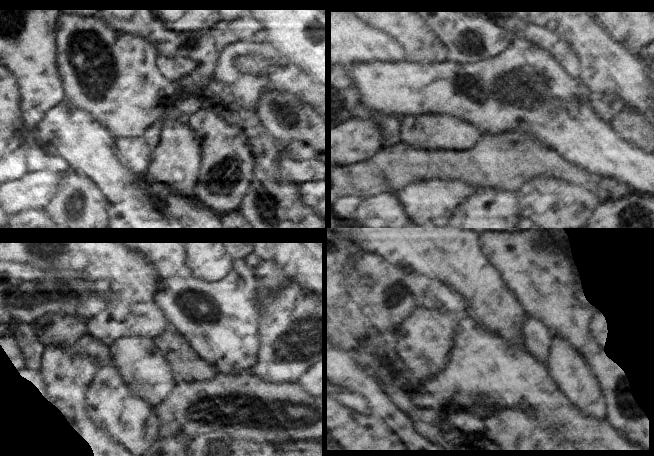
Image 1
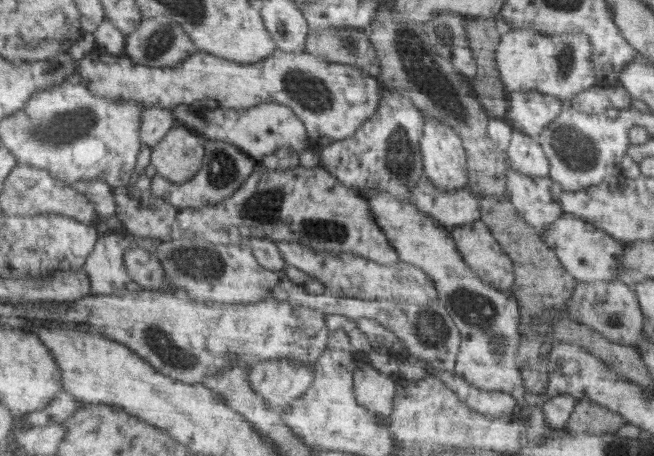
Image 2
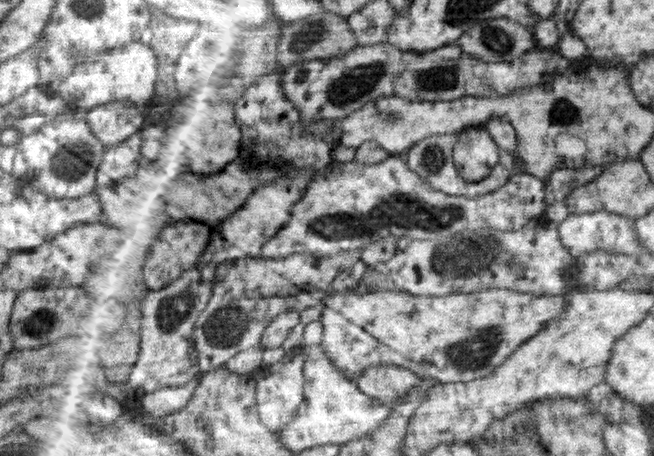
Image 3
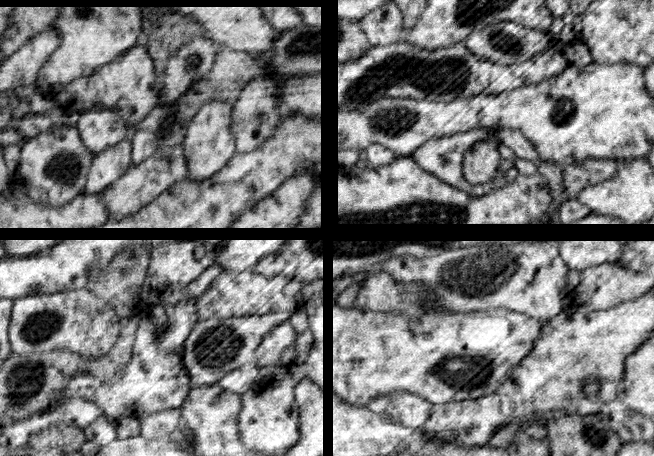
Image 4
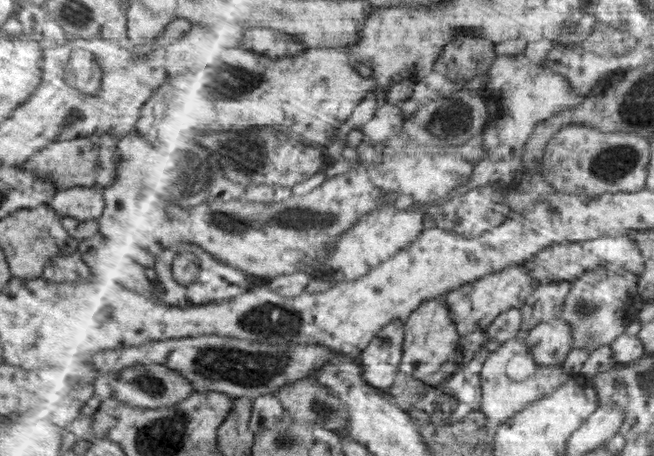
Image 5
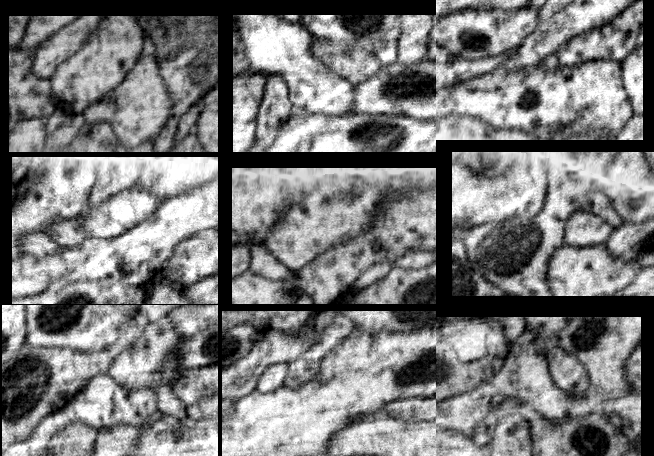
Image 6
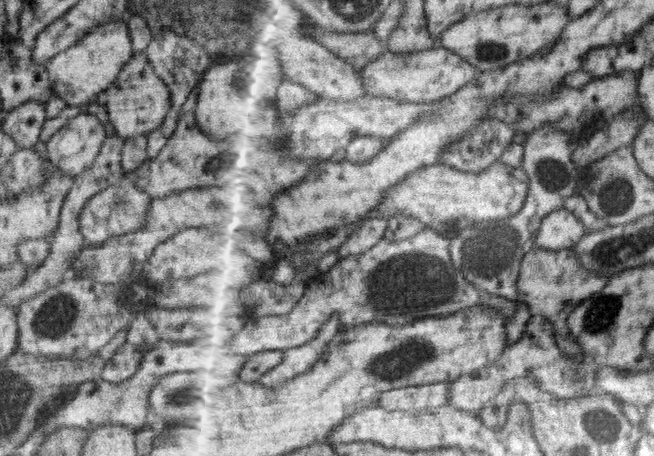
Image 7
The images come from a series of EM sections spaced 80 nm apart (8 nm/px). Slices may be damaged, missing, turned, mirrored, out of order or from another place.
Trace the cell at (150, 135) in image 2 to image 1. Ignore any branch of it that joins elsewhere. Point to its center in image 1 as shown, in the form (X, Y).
(133, 152)

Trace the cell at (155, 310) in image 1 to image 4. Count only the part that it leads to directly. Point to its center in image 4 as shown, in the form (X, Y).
(384, 27)

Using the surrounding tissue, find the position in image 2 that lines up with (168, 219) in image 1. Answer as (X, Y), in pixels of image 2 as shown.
(224, 108)

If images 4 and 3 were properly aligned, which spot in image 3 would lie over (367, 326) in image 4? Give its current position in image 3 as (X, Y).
(363, 308)

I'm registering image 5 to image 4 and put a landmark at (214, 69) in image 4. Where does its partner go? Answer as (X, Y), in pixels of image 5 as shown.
(422, 396)

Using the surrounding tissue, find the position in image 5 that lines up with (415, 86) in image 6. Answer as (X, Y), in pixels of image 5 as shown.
(237, 369)

